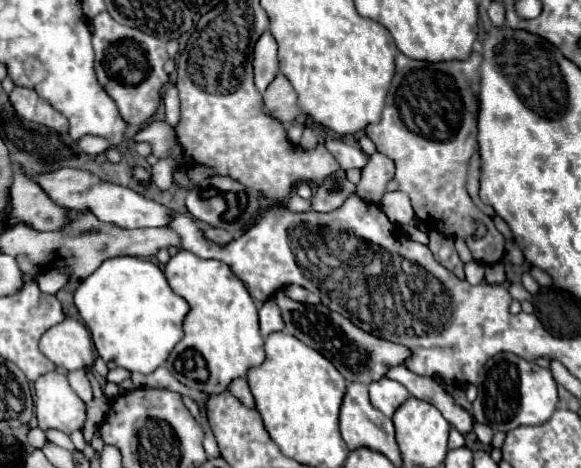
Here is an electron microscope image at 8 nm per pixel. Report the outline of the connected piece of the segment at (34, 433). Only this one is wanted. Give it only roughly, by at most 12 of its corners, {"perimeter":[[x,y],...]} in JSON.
{"perimeter":[[40,427],[28,429],[26,439],[32,447],[40,449],[46,435]]}

